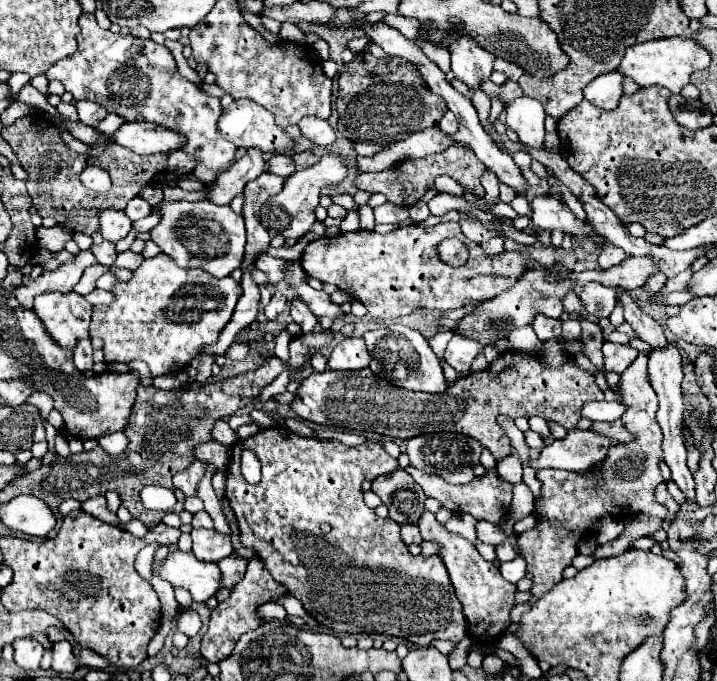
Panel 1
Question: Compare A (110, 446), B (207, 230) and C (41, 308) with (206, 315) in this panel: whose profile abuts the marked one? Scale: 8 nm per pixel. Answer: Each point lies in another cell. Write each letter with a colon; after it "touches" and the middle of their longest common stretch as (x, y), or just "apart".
A: apart
B: touches (193, 267)
C: touches (90, 322)

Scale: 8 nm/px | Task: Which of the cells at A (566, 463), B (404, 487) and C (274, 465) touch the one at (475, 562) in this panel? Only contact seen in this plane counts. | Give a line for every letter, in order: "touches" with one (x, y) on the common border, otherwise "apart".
A: apart
B: touches (420, 517)
C: touches (455, 593)

